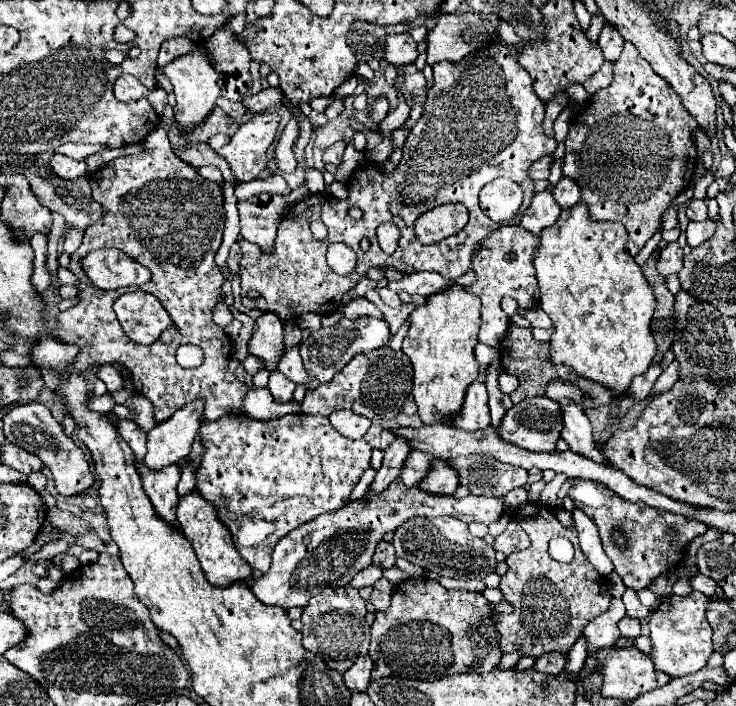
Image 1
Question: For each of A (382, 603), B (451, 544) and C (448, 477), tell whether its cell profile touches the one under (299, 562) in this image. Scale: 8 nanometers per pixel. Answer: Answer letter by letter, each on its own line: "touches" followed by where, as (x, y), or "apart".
A: apart
B: touches (430, 516)
C: touches (433, 492)

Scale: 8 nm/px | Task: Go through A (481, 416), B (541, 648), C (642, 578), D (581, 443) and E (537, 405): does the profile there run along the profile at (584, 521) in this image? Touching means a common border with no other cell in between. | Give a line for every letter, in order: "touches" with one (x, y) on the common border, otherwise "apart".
A: apart
B: touches (584, 553)
C: touches (598, 533)
D: apart
E: apart

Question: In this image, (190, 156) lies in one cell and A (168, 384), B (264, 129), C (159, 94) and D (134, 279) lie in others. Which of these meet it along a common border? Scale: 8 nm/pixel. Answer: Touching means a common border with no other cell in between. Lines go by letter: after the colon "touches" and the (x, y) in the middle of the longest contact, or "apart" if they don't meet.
A: touches (184, 160)
B: touches (229, 164)
C: apart
D: apart

